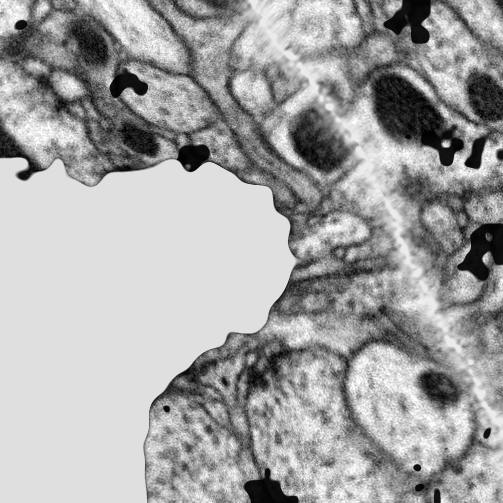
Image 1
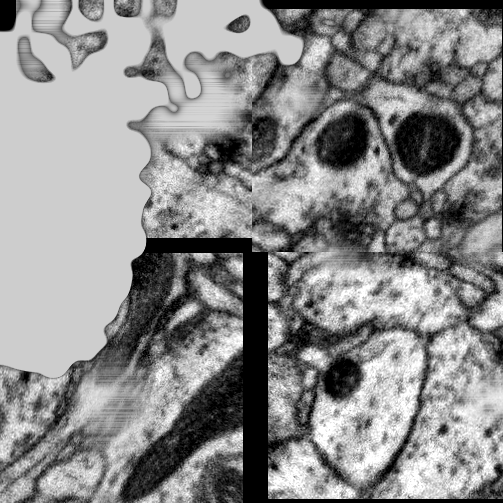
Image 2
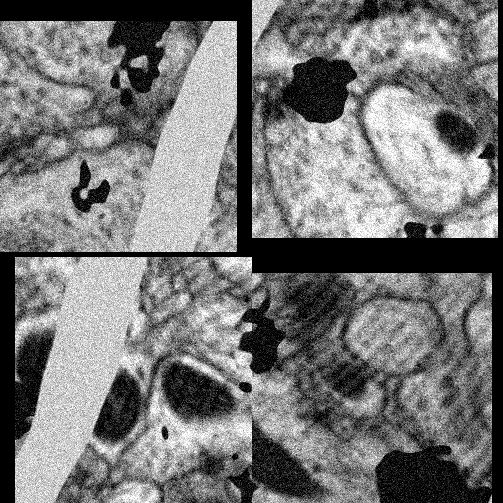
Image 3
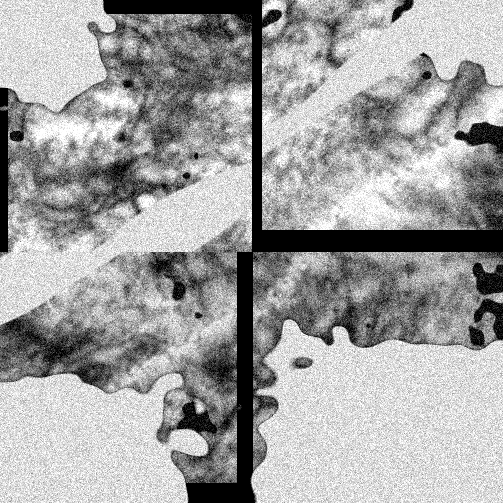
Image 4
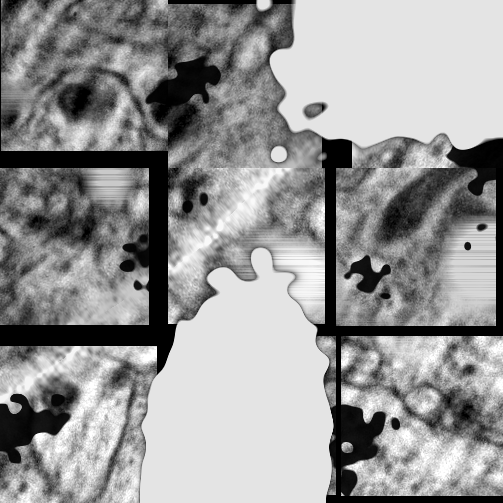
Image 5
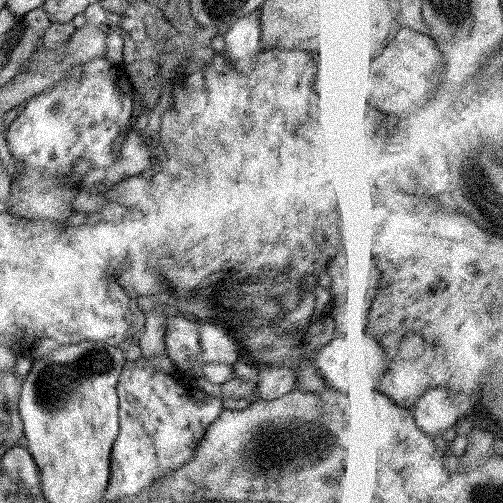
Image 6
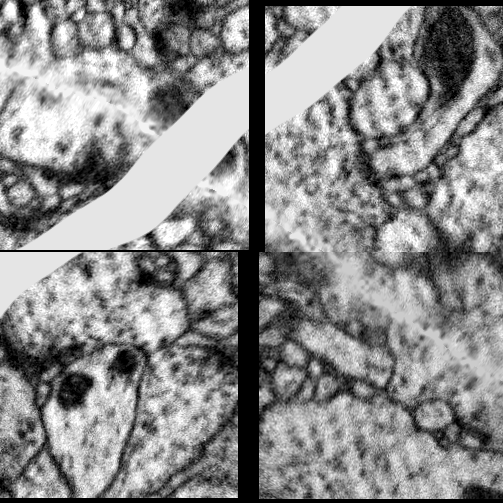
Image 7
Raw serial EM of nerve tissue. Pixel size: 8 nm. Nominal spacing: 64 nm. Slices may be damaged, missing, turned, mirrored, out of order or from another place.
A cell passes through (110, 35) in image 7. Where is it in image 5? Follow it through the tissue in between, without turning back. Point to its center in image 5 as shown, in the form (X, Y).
(96, 19)

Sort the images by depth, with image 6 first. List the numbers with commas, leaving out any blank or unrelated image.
6, 4, 7, 5, 2, 3, 1

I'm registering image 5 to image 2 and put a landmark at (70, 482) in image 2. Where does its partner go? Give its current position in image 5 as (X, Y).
(311, 216)

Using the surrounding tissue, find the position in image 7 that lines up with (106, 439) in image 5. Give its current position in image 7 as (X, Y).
(117, 423)

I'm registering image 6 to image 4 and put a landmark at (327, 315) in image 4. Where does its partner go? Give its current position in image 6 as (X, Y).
(304, 306)

